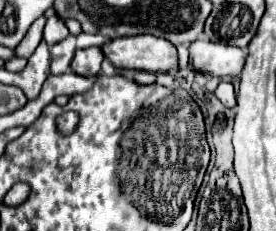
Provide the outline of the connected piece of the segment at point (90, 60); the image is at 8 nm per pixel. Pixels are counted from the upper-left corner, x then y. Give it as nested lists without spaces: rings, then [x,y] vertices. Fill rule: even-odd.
[[[83,48],[75,52],[75,58],[71,62],[71,70],[79,76],[97,76],[101,72],[103,54],[99,48]]]

